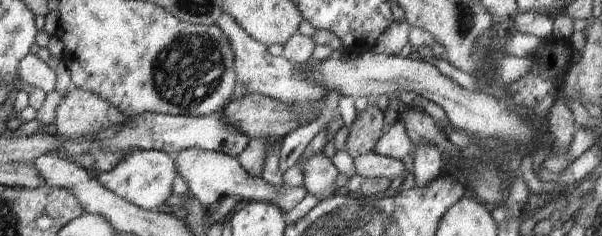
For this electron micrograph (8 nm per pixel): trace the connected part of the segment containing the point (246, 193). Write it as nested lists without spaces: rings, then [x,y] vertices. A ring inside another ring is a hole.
[[[189,148],[174,156],[176,170],[188,183],[190,193],[199,199],[201,204],[215,203],[227,195],[239,195],[245,202],[266,201],[273,202],[283,212],[288,212],[299,203],[308,193],[306,189],[296,188],[289,184],[273,187],[261,176],[252,176],[243,169],[237,158],[230,155],[204,150],[201,148]]]

